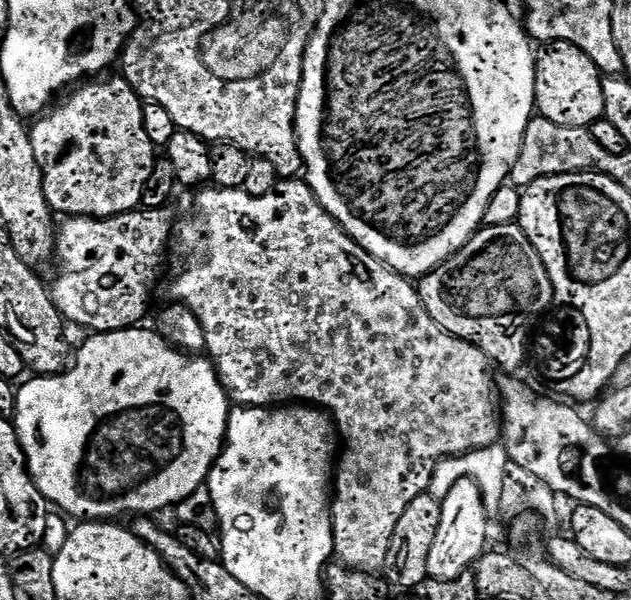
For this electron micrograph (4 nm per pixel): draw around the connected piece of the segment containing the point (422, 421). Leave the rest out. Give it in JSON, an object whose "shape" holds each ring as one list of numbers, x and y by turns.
{"shape":[[280,180,270,192,266,192,266,196,254,196,253,198,244,191,239,190,222,190,219,188,204,188,199,191,200,194,192,202,192,211,185,216,184,220,175,227,174,242,180,245,182,253,188,257,189,266,177,276,172,282,172,298,180,302,186,308,190,308,190,312,194,312,194,316,198,316,198,320,202,324,202,332,206,332,206,354,213,366,216,367,216,375,220,377,224,384,224,390,228,393,229,399,237,407,242,406,263,406,265,408,279,408,288,403,307,404,315,406,332,415,332,421,336,424,336,433,339,441,342,443,342,449,338,454,338,461,334,466,334,493,331,495,332,503,332,531,334,532,334,554,343,565,349,570,361,570,367,574,376,574,380,572,383,566,387,567,390,562,392,553,392,537,394,536,394,528,398,528,398,519,402,516,402,512,406,512,406,507,416,499,419,494,428,493,428,485,434,476,434,468,437,462,441,462,443,458,453,458,459,454,468,454,472,450,481,450,487,446,497,445,502,438,502,406,498,399,498,382,488,371,490,362,482,351,472,343,468,343,465,339,455,338,450,332,446,332,438,324,434,322,431,314,428,313,420,299,419,289,403,274,394,272,386,264,382,264,374,256,370,256,370,252,366,252,366,248,362,248,349,234,347,234,336,221,330,216,330,212,326,212,326,208,322,208,322,204,314,196,314,192,308,187,307,181,304,180]]}

